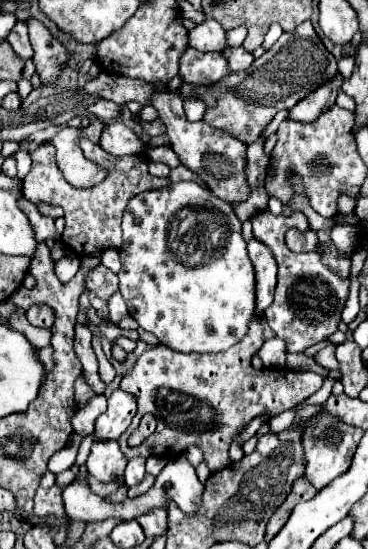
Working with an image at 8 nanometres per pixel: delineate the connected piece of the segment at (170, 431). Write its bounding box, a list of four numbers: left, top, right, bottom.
[118,319,324,473]

